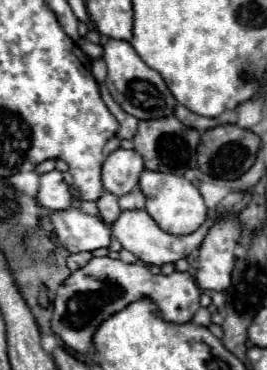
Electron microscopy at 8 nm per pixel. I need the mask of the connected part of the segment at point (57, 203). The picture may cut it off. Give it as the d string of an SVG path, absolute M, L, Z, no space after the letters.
M53 169L45 175L41 175L41 187L37 193L37 201L41 207L49 211L65 211L71 207L71 189L63 179L63 173Z

